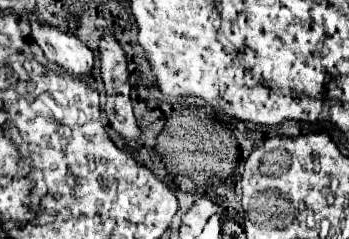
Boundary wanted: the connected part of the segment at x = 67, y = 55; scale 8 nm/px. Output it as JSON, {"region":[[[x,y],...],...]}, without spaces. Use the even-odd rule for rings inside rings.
{"region":[[[30,16],[32,38],[44,50],[46,58],[70,74],[92,74],[94,54],[78,38],[50,28]]]}

